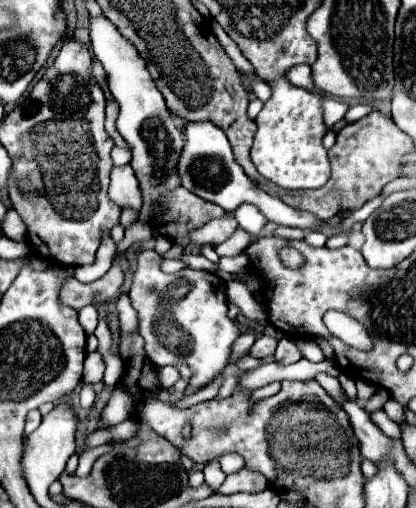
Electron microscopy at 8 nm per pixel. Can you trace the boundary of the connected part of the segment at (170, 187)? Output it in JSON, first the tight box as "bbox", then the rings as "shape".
{"bbox":[91,17,185,223],"shape":[[[91,17],[91,49],[93,49],[93,55],[101,61],[107,73],[109,91],[119,105],[117,131],[129,143],[133,153],[131,167],[135,171],[135,177],[139,181],[139,189],[143,195],[139,223],[151,223],[163,211],[161,199],[173,193],[177,187],[181,187],[177,163],[183,151],[185,137],[181,129],[175,127],[173,117],[165,107],[165,101],[159,95],[159,89],[155,87],[145,67],[145,61],[141,59],[137,49],[105,17],[99,17],[99,19]]]}

